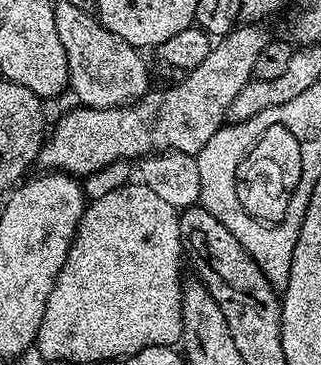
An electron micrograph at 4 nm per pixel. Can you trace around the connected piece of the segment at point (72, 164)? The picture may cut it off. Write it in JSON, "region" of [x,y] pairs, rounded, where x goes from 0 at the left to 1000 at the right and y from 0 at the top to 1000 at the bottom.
{"region":[[[807,66],[735,71],[698,104],[679,107],[660,123],[651,153],[639,153],[639,164],[626,164],[626,175],[614,175],[607,192],[579,195],[558,225],[511,233],[505,238],[511,247],[474,244],[430,279],[414,279],[402,290],[290,296],[249,288],[246,301],[215,304],[174,340],[171,359],[165,345],[153,375],[137,386],[121,411],[118,452],[125,458],[134,452],[131,463],[146,471],[262,482],[259,477],[296,477],[305,466],[352,452],[355,444],[396,444],[405,433],[442,438],[498,416],[620,425],[626,405],[639,405],[639,395],[651,395],[651,384],[664,384],[664,373],[701,340],[713,285],[726,285],[738,252],[751,252],[751,241],[763,241],[763,230],[782,222],[794,200],[801,153],[838,110],[838,93],[829,93],[819,77]]]}

